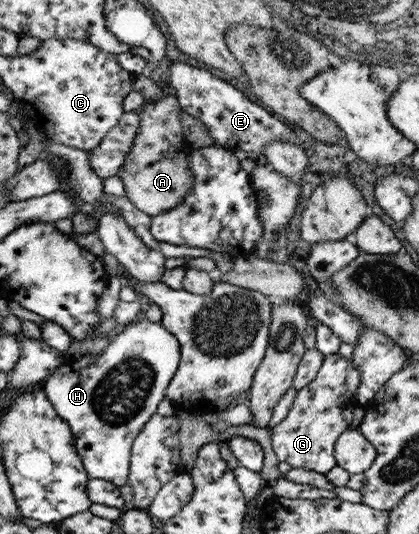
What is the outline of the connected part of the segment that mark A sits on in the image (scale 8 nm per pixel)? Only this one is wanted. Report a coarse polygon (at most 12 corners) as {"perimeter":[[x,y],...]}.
{"perimeter":[[169,90],[143,104],[117,177],[150,217],[181,204],[181,107]]}

